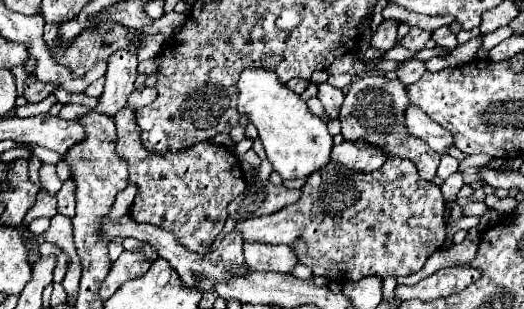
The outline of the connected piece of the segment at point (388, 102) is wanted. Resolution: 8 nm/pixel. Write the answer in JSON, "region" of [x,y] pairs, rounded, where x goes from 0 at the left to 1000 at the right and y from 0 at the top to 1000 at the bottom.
{"region":[[[704,243],[677,256],[658,307],[647,392],[655,417],[658,456],[697,456],[700,469],[731,482],[739,508],[777,508],[796,534],[796,553],[803,579],[823,586],[834,560],[842,502],[815,476],[807,450],[796,450],[792,437],[781,437],[773,411],[773,359],[781,346],[781,307],[777,282],[761,269],[761,256],[739,256],[731,243]]]}

